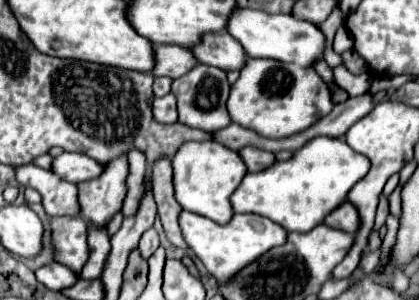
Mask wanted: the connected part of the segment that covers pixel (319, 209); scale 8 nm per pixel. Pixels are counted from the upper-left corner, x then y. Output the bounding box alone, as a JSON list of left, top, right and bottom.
[230,137,368,231]

